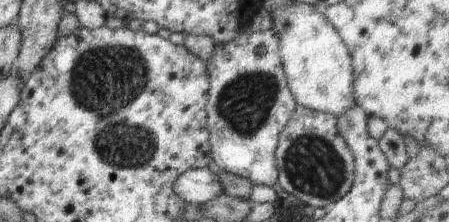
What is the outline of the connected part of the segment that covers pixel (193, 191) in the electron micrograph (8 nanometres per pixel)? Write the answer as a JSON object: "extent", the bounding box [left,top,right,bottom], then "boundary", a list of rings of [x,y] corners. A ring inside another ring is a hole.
{"extent":[174,167,225,205],"boundary":[[[208,167],[181,173],[174,184],[174,189],[186,203],[196,205],[204,205],[207,201],[225,193],[221,181]]]}

